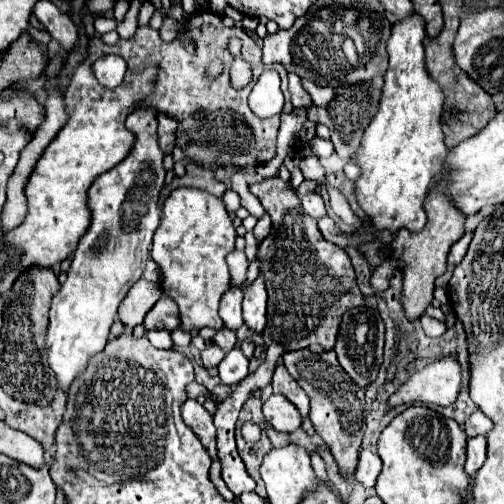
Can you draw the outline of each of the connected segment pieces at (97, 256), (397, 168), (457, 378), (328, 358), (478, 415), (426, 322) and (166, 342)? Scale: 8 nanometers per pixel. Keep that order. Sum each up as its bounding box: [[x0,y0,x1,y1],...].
[[47,108,165,388],[355,16,447,234],[387,356,461,408],[283,350,365,482],[465,410,493,438],[421,316,447,338],[147,330,171,348]]

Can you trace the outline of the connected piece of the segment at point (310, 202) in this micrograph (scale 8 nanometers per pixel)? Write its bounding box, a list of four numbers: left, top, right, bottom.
[301,192,325,220]

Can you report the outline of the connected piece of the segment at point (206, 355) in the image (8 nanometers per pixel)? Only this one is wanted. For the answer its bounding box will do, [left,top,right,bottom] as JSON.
[201,344,225,368]

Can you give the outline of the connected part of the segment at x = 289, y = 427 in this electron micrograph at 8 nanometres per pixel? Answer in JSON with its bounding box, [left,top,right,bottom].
[263,394,303,432]

